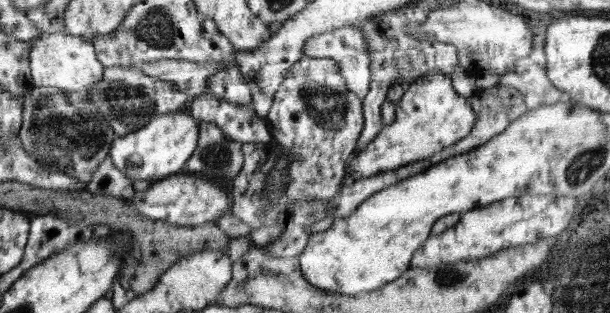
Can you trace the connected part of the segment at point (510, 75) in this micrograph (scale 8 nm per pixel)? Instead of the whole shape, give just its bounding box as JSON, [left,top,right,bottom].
[499,57,566,110]

